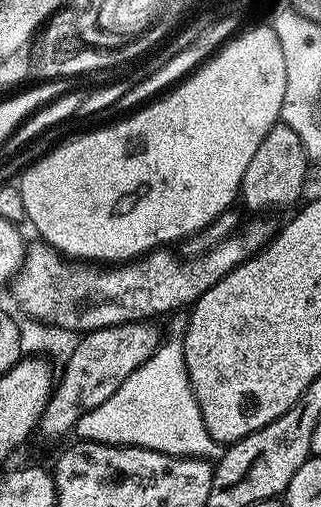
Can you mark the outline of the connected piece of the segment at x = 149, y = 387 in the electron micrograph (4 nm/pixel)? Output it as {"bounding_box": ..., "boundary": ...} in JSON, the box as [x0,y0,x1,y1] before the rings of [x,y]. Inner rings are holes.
{"bounding_box":[74,339,222,462],"boundary":[[[179,339],[161,343],[158,351],[102,402],[102,406],[94,406],[78,421],[74,429],[80,440],[89,440],[95,444],[115,444],[134,448],[149,448],[152,452],[161,452],[167,456],[183,456],[194,460],[215,462],[222,455],[222,445],[210,438],[210,430],[206,430],[206,422],[202,422],[202,414],[198,410],[198,402],[192,393],[188,381],[188,371],[184,361],[184,345]]]}

